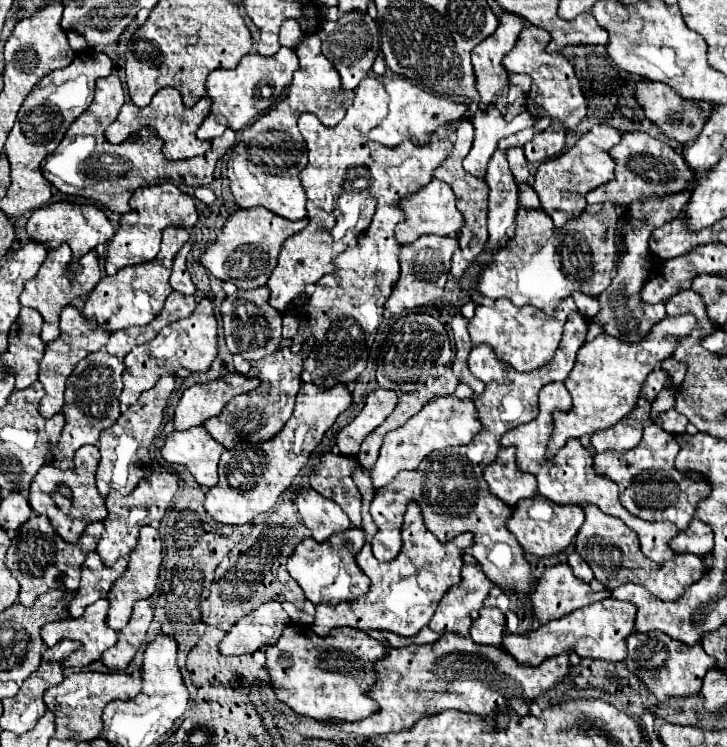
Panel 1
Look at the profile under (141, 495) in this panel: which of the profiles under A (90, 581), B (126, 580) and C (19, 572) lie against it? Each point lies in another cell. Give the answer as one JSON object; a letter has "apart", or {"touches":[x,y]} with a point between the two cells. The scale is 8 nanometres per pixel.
{"A":{"touches":[106,563]},"B":{"touches":[138,538]},"C":{"touches":[98,541]}}

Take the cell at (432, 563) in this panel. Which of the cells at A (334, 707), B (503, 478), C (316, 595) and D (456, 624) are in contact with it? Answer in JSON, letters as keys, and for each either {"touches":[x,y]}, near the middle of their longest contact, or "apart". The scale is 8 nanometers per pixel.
{"A":{"touches":[336,627]},"B":"apart","C":{"touches":[363,573]},"D":{"touches":[444,594]}}

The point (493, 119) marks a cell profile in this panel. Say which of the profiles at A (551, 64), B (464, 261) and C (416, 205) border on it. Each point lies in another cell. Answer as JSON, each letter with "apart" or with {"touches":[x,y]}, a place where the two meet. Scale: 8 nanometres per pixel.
{"A":{"touches":[530,114]},"B":{"touches":[469,152]},"C":"apart"}

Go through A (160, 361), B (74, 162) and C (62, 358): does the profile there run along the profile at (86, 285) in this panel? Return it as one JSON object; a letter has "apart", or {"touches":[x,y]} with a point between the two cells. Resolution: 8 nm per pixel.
{"A":"apart","B":"apart","C":{"touches":[59,324]}}

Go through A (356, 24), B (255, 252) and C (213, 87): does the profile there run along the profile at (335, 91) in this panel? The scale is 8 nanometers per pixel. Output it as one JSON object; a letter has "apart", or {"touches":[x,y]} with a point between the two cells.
{"A":{"touches":[332,64]},"B":{"touches":[273,213]},"C":{"touches":[282,97]}}

